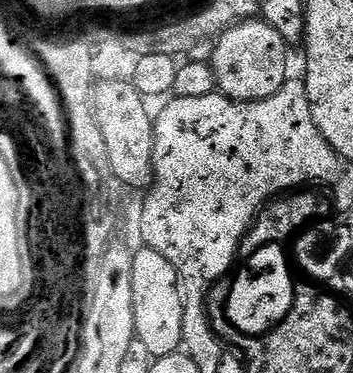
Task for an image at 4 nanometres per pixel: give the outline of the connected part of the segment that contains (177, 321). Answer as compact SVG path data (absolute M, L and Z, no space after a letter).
M142 246L133 251L133 272L128 290L133 294L131 314L136 342L147 345L149 352L155 356L174 354L181 347L183 337L183 313L185 297L183 284L177 278L177 270L167 261L167 257Z

